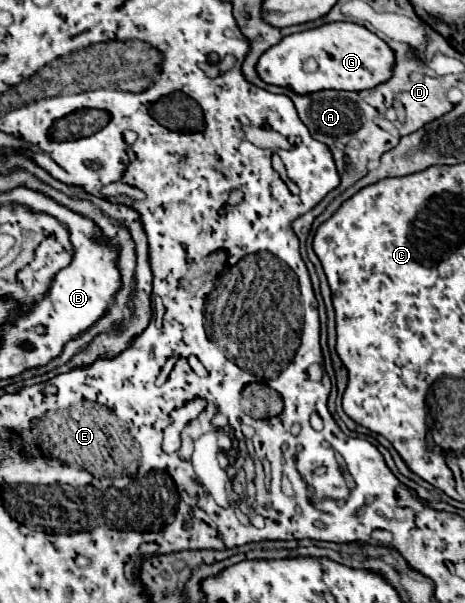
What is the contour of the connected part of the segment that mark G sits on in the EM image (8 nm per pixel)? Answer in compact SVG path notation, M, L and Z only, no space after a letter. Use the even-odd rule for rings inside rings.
M331 22L313 30L285 36L279 44L271 46L257 62L257 72L267 84L291 88L297 94L319 90L367 90L387 82L393 76L395 52L377 34L361 24ZM315 60L317 70L305 70L305 62Z

